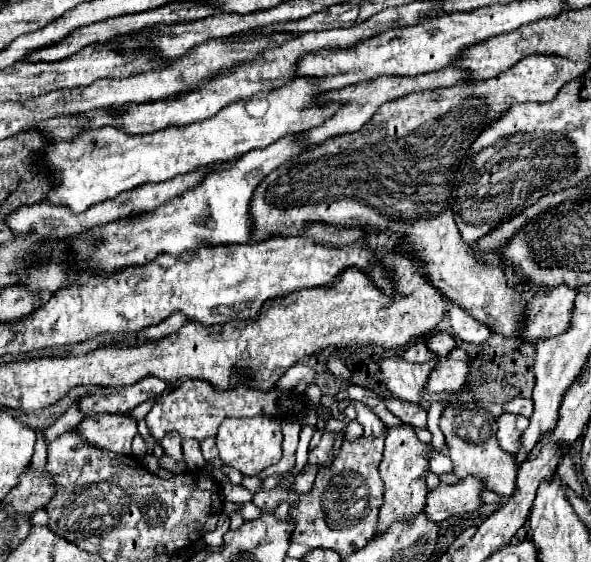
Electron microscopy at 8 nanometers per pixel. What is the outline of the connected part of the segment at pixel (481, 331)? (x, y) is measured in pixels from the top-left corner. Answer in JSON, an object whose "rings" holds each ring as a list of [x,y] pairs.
{"rings":[[[457,304],[451,306],[449,318],[451,318],[451,328],[453,328],[455,336],[459,336],[461,340],[483,344],[489,338],[489,328],[483,322],[475,320],[469,312],[465,312]]]}

